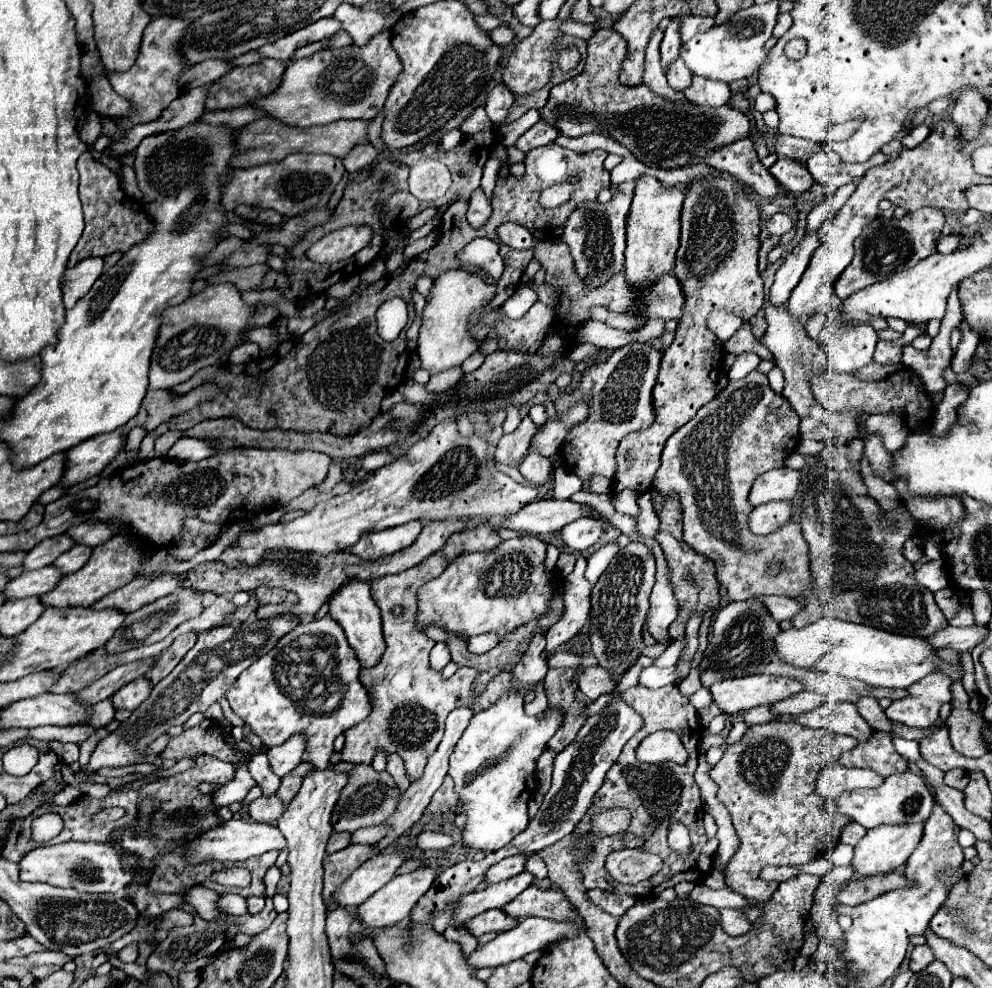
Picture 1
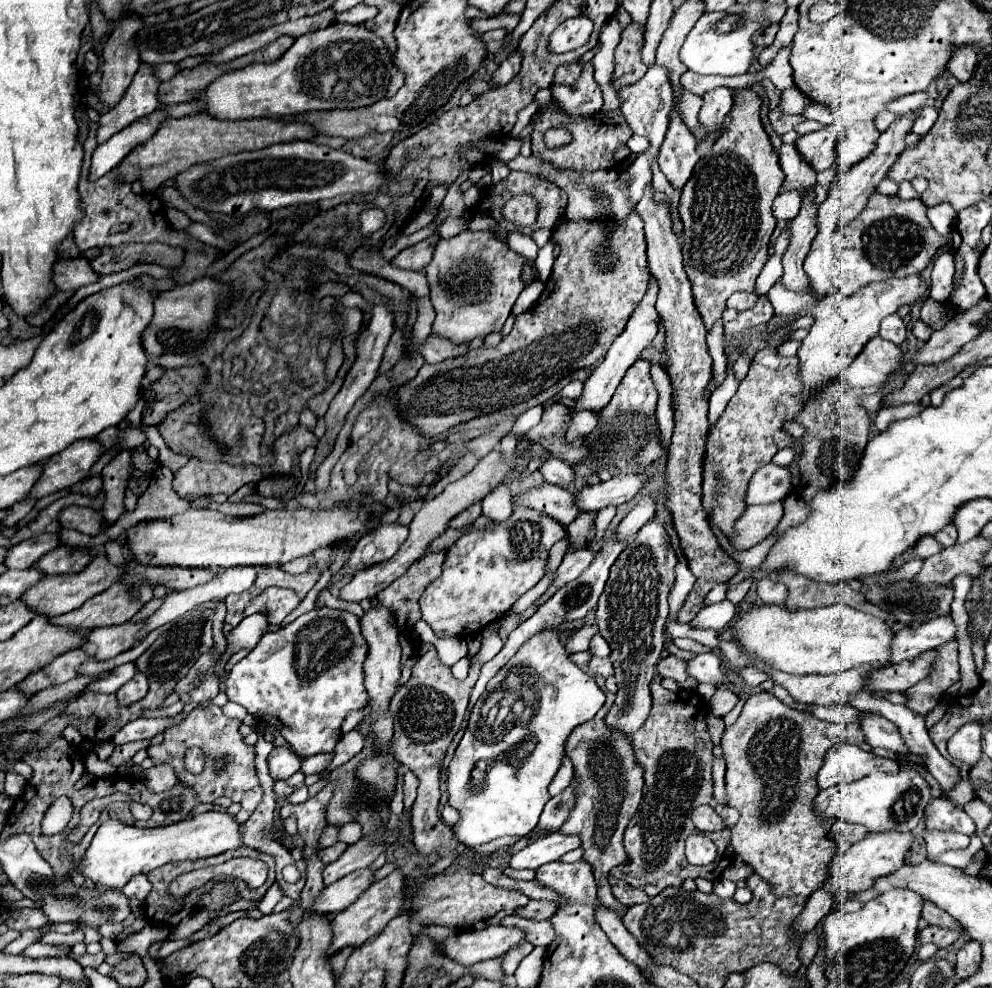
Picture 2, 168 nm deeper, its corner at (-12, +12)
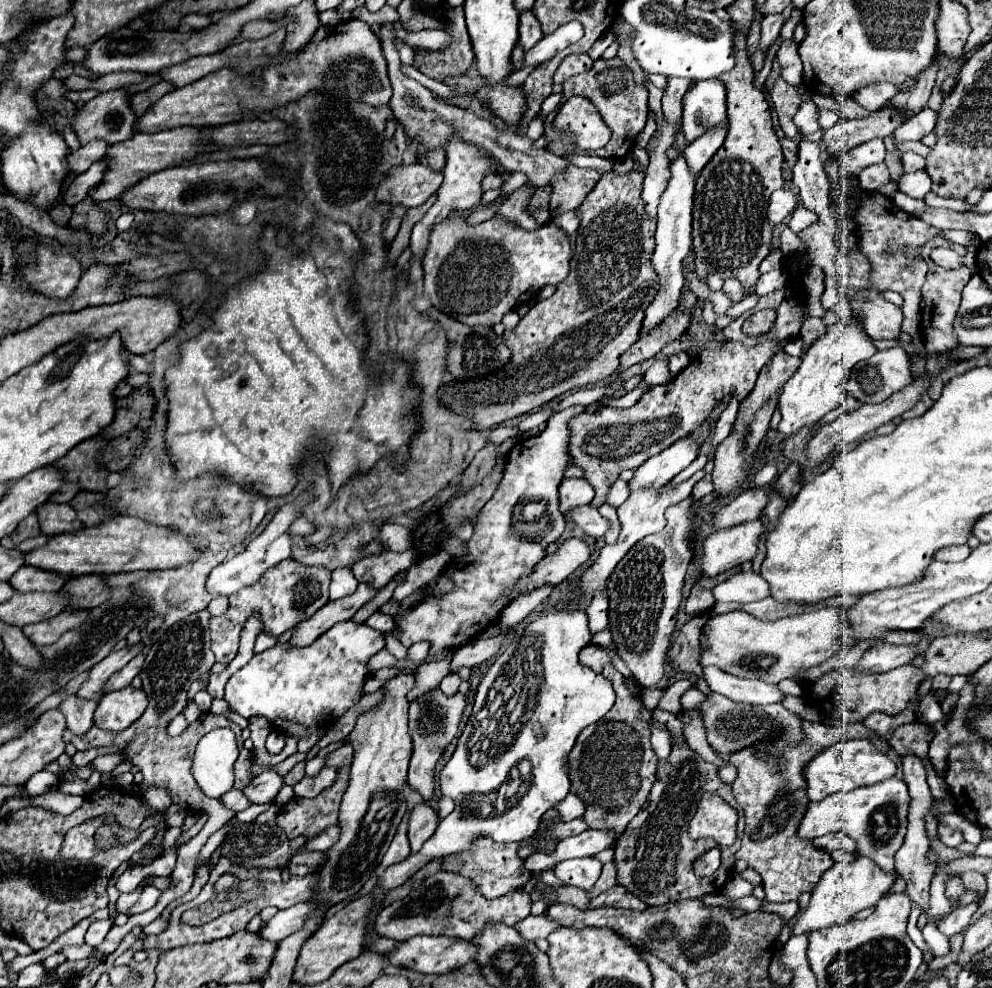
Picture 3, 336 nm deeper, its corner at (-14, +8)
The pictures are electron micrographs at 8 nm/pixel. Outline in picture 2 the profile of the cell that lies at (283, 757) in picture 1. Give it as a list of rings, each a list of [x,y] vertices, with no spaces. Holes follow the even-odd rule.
[[[274,748],[268,756],[268,770],[274,780],[288,780],[300,770],[300,758],[290,748]]]

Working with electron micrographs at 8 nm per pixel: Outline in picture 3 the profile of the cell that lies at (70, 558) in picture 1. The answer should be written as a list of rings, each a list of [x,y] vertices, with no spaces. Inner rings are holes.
[[[24,566],[12,576],[10,582],[18,592],[56,592],[68,580],[70,576],[64,576],[64,574],[54,574],[42,568]]]

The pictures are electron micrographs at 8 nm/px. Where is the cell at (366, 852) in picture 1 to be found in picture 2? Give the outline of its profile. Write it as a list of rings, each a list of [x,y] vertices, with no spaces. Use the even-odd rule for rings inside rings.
[[[336,842],[336,844],[332,844],[330,848],[318,850],[318,858],[320,858],[324,864],[330,864],[330,862],[334,862],[346,848],[348,848],[348,844],[344,844],[344,842]]]

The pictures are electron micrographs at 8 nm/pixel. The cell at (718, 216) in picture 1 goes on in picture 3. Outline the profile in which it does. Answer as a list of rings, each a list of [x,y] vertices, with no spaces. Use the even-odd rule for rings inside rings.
[[[736,32],[734,42],[736,66],[718,76],[728,90],[728,136],[720,150],[712,156],[710,164],[700,172],[696,180],[696,194],[694,194],[694,208],[692,208],[692,252],[694,252],[694,270],[700,280],[706,280],[708,272],[734,272],[734,278],[740,280],[744,294],[752,294],[756,282],[760,278],[760,262],[770,254],[770,240],[772,240],[772,224],[766,220],[766,204],[770,194],[784,184],[782,176],[782,148],[772,130],[768,102],[764,92],[754,84],[754,70],[746,52],[746,36]]]

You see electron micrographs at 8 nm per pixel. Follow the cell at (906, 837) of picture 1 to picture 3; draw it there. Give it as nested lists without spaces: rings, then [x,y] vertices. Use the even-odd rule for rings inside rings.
[[[854,854],[854,860],[848,864],[834,864],[828,868],[826,874],[822,874],[820,882],[816,884],[812,892],[812,900],[808,910],[800,916],[800,920],[794,924],[794,934],[804,934],[804,932],[814,932],[820,928],[826,928],[834,922],[844,922],[850,920],[856,912],[864,908],[872,908],[894,884],[896,876],[882,872],[874,864],[874,860],[866,860],[866,856]]]

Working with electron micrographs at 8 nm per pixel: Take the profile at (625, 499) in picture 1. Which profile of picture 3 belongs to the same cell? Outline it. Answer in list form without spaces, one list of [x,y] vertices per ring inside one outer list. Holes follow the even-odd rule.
[[[666,360],[654,362],[654,364],[646,370],[644,380],[646,380],[648,384],[662,384],[662,382],[668,382],[668,380],[670,380],[670,374],[668,374],[668,364],[666,364]]]

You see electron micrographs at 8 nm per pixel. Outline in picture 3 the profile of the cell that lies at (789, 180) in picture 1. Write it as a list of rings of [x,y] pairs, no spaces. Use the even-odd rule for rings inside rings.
[[[892,106],[874,112],[872,116],[848,120],[841,118],[832,128],[824,130],[820,144],[828,158],[836,158],[848,144],[862,144],[870,138],[886,138],[900,126],[902,116],[894,112]]]

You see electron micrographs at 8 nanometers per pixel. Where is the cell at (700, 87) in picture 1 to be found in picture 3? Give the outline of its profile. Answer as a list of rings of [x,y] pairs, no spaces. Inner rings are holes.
[[[722,122],[722,124],[718,124],[718,128],[712,128],[712,132],[706,132],[702,138],[688,144],[688,148],[684,150],[684,156],[686,156],[686,162],[690,164],[690,170],[696,176],[706,166],[706,162],[716,154],[716,150],[724,142],[726,134],[728,134],[728,124]]]

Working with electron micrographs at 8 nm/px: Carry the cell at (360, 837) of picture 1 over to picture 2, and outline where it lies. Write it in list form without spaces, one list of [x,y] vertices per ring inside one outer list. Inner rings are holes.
[[[356,822],[344,824],[338,830],[338,840],[340,842],[346,842],[346,844],[354,844],[356,840],[360,840],[360,824],[356,824]]]

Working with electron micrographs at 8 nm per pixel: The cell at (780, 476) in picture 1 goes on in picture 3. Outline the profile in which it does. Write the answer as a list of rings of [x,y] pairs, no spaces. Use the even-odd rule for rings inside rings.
[[[768,488],[742,490],[730,504],[724,504],[712,516],[712,526],[714,526],[714,530],[720,530],[720,528],[728,528],[728,526],[746,522],[746,520],[760,518],[760,514],[768,502],[770,502]]]

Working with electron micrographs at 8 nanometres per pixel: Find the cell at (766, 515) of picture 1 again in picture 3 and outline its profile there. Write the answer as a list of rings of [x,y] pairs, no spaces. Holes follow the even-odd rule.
[[[752,520],[734,528],[722,528],[704,540],[700,572],[706,576],[718,576],[734,566],[750,562],[758,552],[758,540],[764,532],[764,522]]]

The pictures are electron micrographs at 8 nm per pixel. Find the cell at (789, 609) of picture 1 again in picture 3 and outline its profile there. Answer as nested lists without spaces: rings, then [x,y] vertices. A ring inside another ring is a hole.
[[[740,572],[718,584],[714,590],[716,602],[758,602],[770,596],[768,582],[756,572]]]

